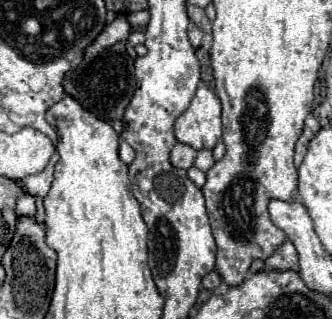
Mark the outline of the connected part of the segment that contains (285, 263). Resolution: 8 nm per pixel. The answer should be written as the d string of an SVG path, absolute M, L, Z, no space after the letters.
M284 240L284 244L274 250L274 254L270 258L264 260L266 268L274 268L274 270L298 270L298 252L294 248L294 244L290 240Z

